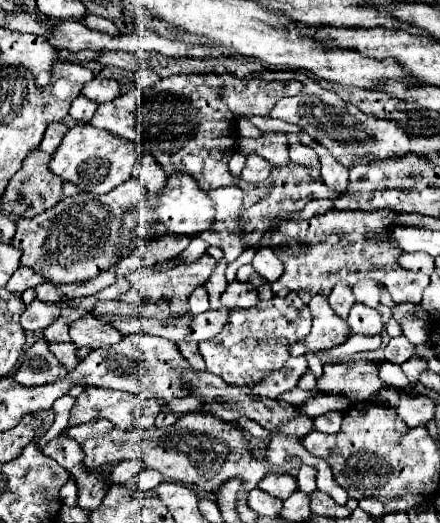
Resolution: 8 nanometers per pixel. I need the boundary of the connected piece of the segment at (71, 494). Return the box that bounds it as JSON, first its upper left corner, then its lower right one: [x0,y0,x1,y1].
[59,480,77,506]

